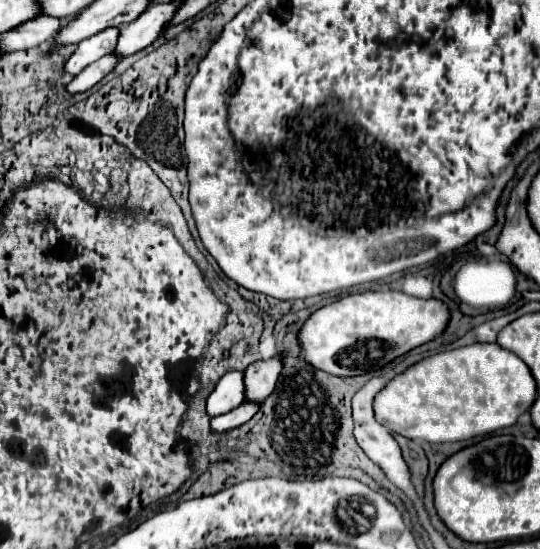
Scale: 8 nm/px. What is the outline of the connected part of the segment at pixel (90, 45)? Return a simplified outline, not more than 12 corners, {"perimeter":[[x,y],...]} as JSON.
{"perimeter":[[119,29],[83,39],[63,67],[73,79],[115,49]]}

